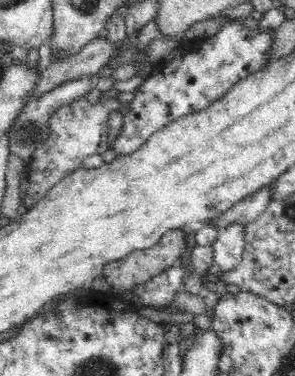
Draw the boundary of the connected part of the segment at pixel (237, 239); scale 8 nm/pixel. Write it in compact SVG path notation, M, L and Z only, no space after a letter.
M233 223L233 225L227 225L227 227L218 228L217 237L215 243L213 243L214 249L214 263L217 263L221 272L231 271L235 269L242 261L244 244L244 225L241 223Z

